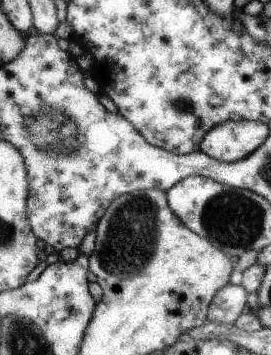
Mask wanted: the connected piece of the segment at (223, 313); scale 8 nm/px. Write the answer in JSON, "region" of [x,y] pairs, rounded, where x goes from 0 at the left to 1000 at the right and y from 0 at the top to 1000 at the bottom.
{"region":[[[882,803],[830,806],[786,842],[768,876],[768,907],[863,913],[897,882],[915,825]]]}

